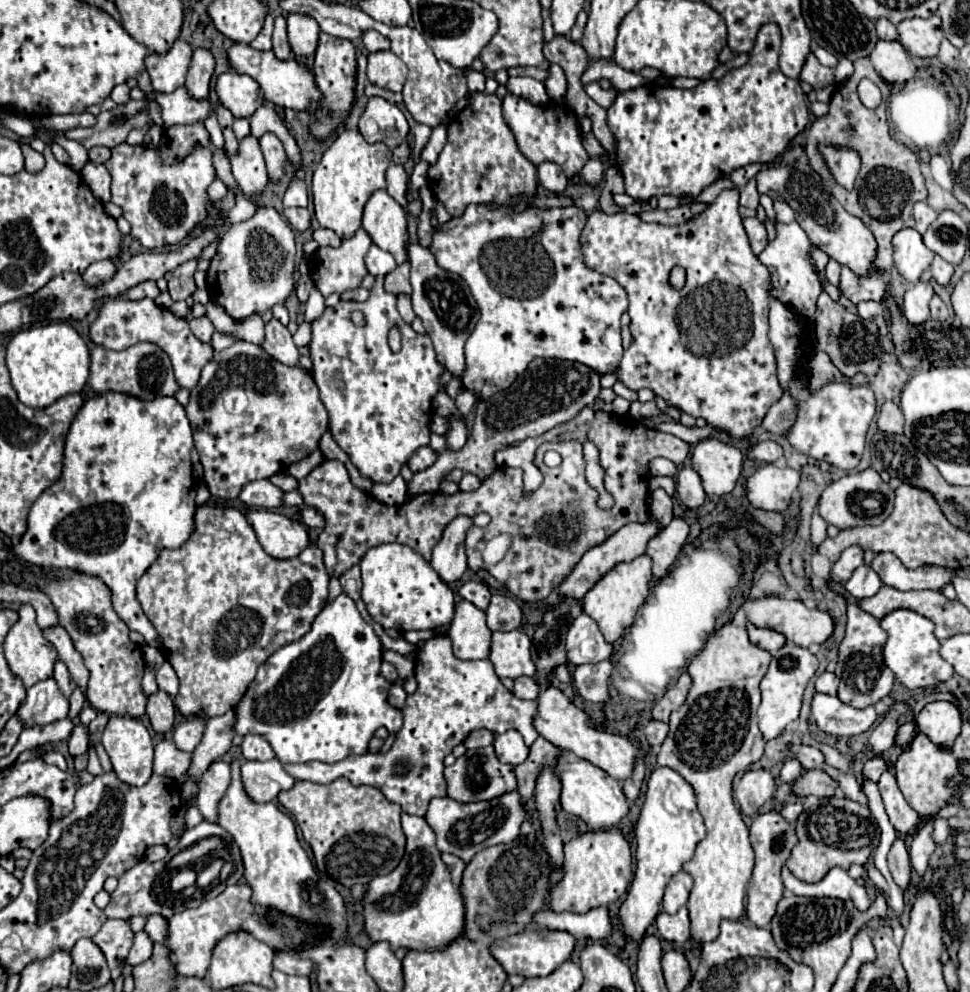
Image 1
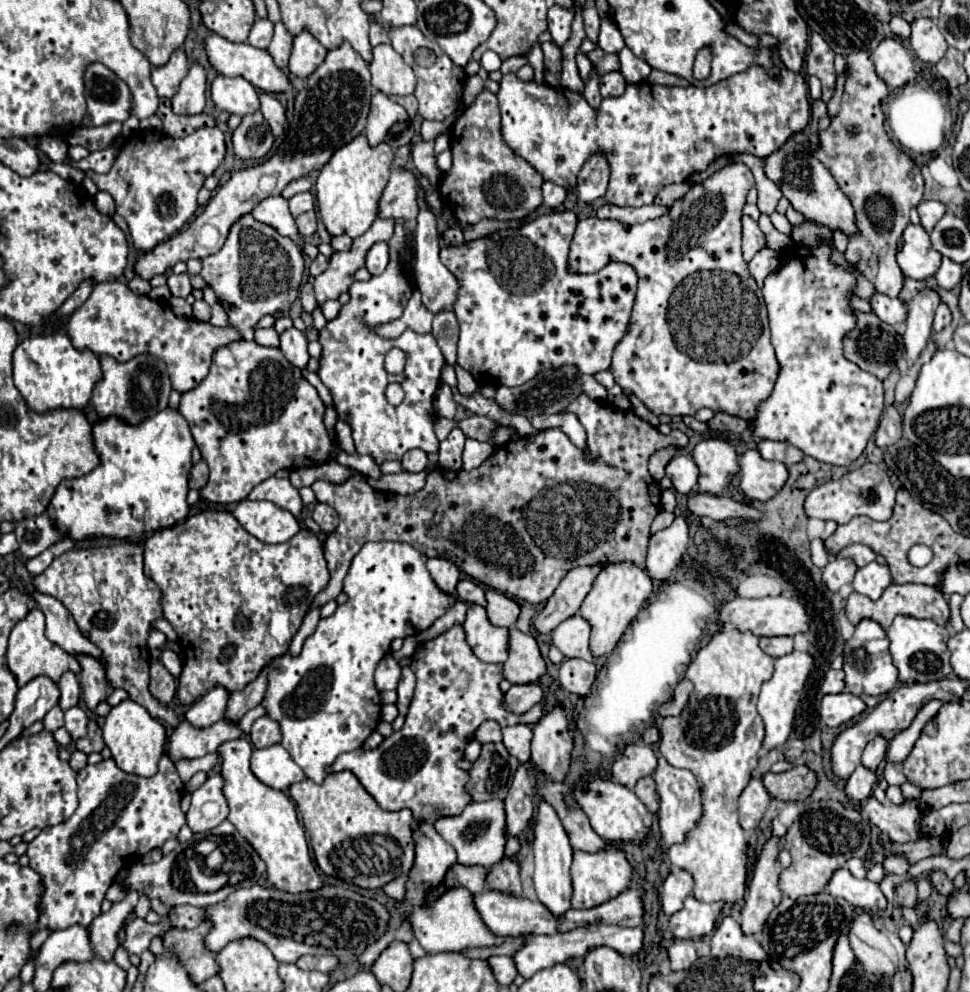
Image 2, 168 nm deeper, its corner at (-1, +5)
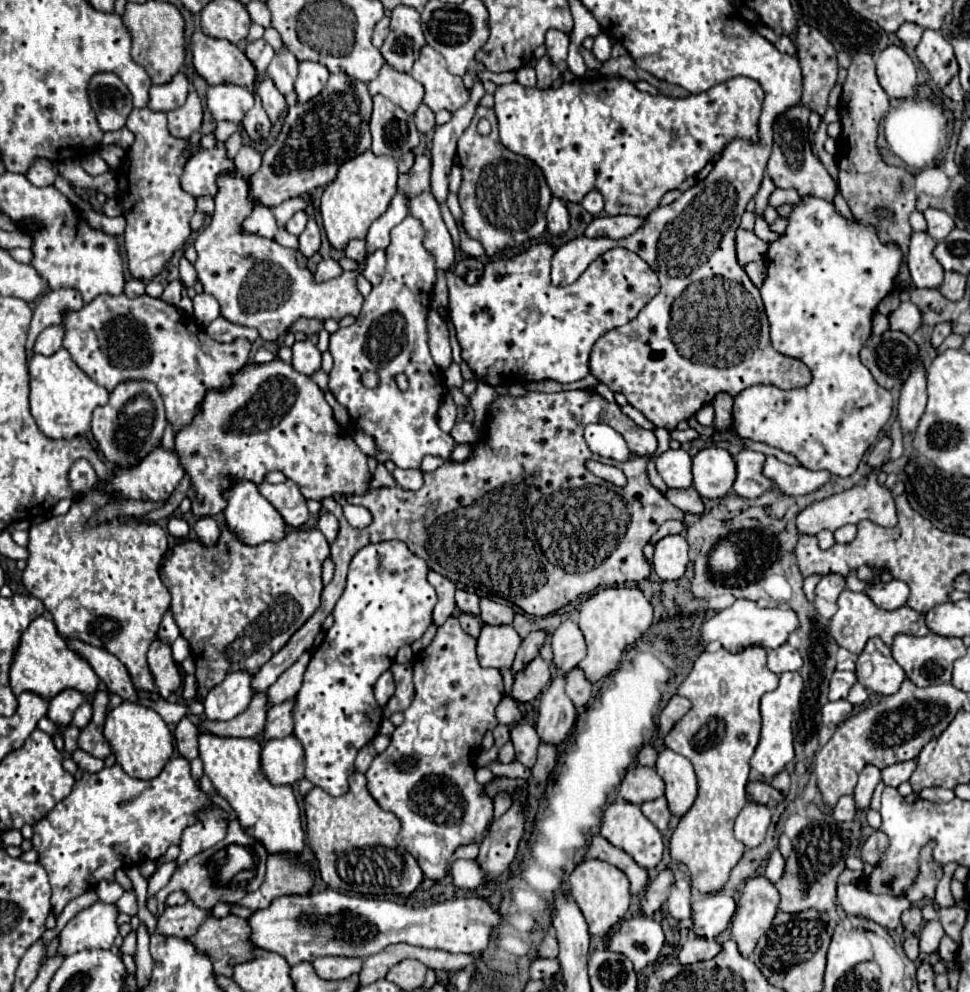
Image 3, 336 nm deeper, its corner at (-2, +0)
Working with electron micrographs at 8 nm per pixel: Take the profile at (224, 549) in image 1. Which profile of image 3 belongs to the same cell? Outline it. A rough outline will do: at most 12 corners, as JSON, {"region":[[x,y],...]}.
{"region":[[318,528],[180,542],[160,570],[198,692],[320,606]]}

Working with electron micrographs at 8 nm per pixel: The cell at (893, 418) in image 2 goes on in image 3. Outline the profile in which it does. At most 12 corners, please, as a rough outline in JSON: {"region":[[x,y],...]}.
{"region":[[880,438],[870,450],[868,466],[880,468],[890,454],[892,440]]}

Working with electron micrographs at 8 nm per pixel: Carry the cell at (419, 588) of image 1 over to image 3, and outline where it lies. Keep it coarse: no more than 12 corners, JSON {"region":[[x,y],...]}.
{"region":[[400,540],[350,562],[292,712],[304,778],[348,792],[372,692],[432,624]]}

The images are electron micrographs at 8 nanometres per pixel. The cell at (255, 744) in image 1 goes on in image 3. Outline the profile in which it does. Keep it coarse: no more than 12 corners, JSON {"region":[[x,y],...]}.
{"region":[[294,698],[268,710],[264,738],[294,732]]}

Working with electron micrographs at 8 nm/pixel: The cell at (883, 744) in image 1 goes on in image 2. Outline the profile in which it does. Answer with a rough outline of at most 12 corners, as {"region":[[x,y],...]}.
{"region":[[877,735],[867,743],[861,761],[875,771],[885,759],[887,741]]}

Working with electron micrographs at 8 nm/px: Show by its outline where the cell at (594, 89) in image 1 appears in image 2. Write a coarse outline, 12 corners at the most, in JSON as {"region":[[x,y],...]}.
{"region":[[577,53],[577,67],[583,83],[589,81],[593,65],[583,53]]}

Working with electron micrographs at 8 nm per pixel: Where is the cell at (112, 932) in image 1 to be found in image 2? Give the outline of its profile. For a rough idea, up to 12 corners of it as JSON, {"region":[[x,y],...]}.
{"region":[[135,917],[125,927],[121,947],[141,955],[151,939],[167,931],[165,919],[149,925]]}

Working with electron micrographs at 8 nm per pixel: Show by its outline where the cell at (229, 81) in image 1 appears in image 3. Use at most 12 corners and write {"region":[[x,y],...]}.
{"region":[[244,86],[208,88],[206,106],[214,120],[240,124],[254,106]]}

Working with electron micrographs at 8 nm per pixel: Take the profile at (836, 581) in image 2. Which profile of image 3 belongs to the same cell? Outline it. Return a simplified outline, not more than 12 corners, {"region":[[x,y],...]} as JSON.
{"region":[[826,574],[816,584],[814,594],[836,602],[846,588],[840,574]]}

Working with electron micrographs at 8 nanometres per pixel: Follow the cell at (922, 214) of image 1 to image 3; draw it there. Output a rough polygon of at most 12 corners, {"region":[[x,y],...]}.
{"region":[[942,210],[924,212],[928,234],[936,242],[952,232],[952,218]]}

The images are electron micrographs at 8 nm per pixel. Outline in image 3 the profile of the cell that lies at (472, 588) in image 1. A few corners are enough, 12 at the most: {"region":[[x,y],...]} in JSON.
{"region":[[456,590],[460,612],[480,614],[478,596]]}

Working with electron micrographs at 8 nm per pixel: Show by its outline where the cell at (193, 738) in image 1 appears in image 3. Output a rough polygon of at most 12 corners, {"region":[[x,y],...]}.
{"region":[[230,672],[204,700],[208,720],[232,720],[254,698],[252,676]]}

